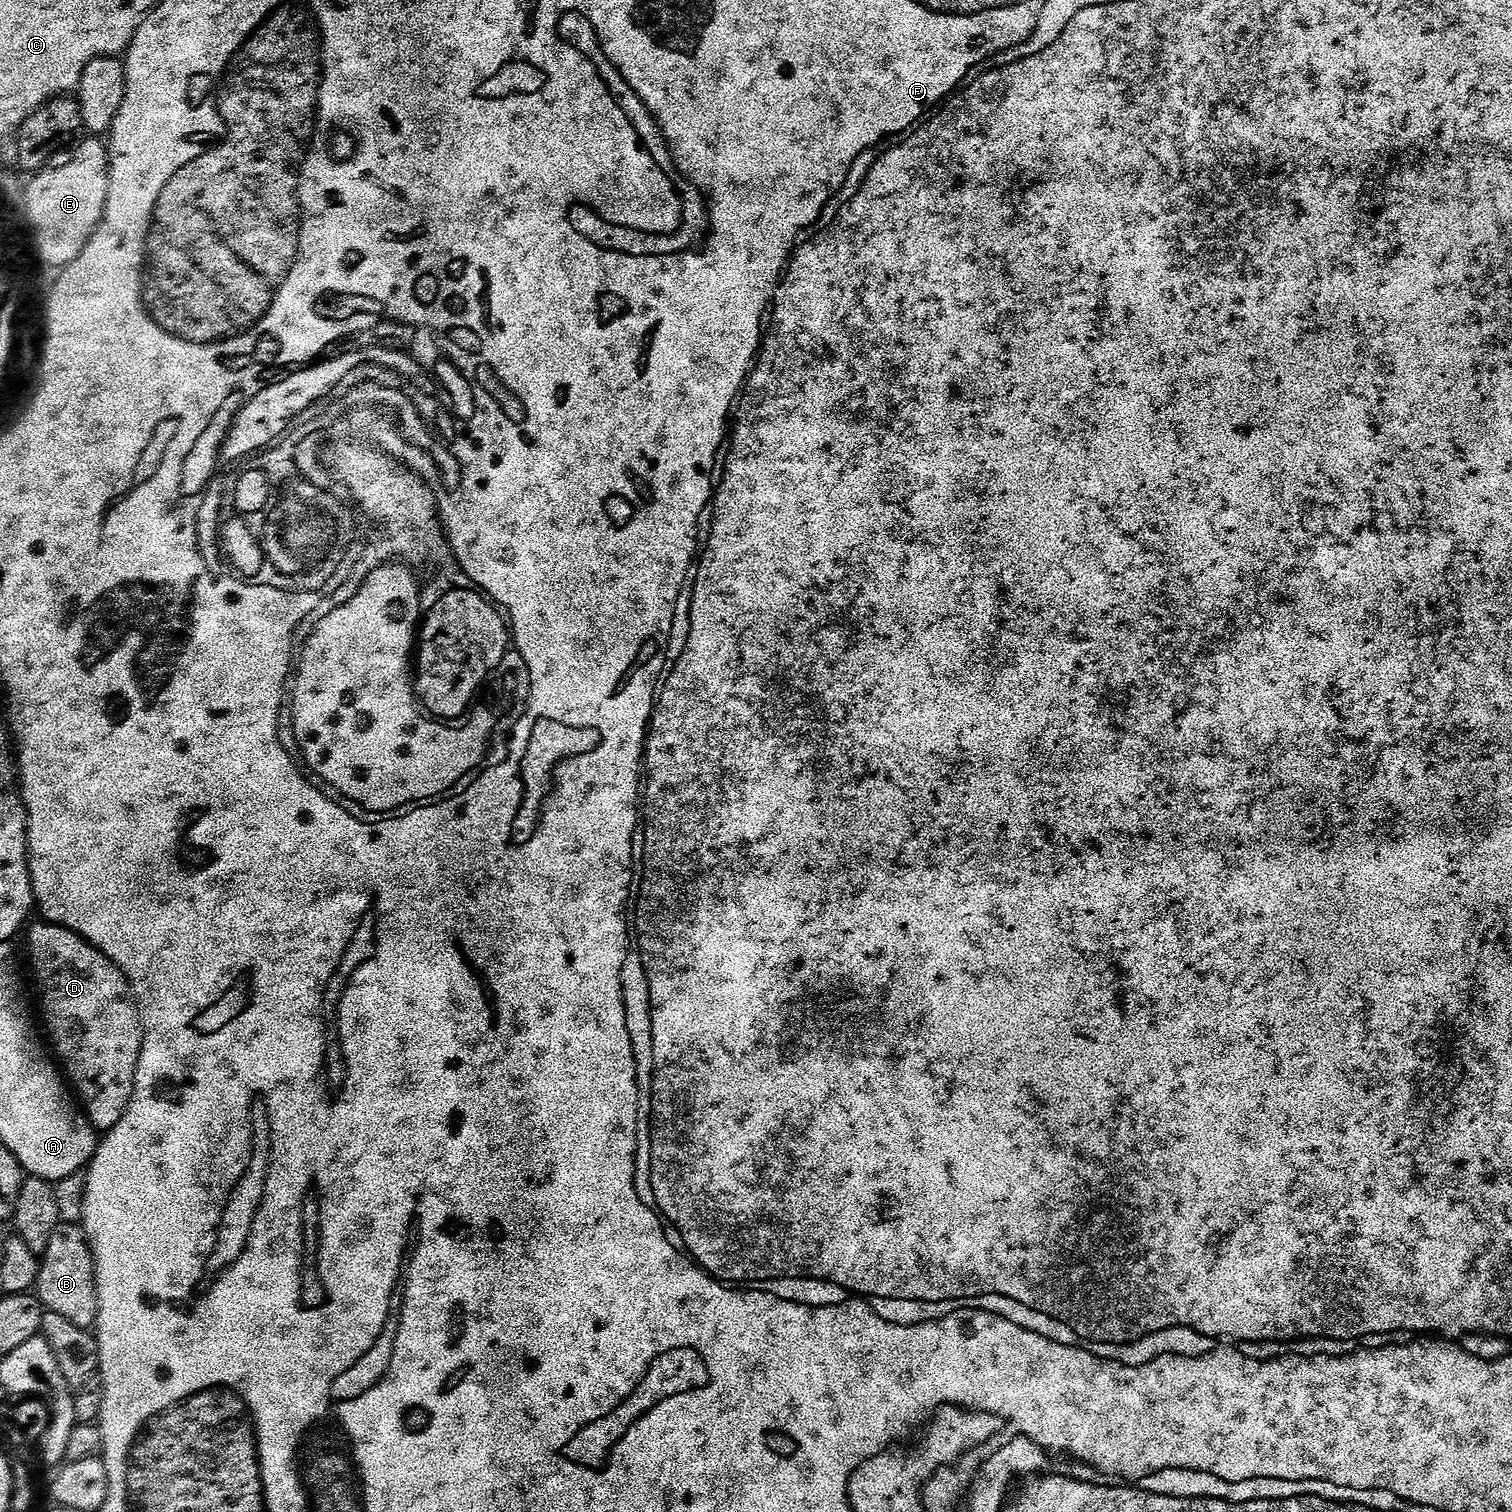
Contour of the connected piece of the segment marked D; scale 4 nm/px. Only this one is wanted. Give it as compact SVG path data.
M33 923L27 929L28 960L32 963L36 984L40 987L40 1008L44 1011L44 1024L48 1027L48 1036L52 1039L53 1046L56 1047L55 1055L66 1073L67 1083L74 1089L84 1115L97 1133L103 1134L118 1126L122 1114L126 1114L130 1106L136 1067L144 1041L144 1025L130 985L115 962L106 959L77 932L63 928L60 924L39 923Z

